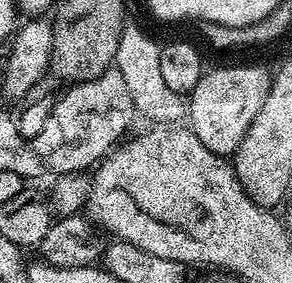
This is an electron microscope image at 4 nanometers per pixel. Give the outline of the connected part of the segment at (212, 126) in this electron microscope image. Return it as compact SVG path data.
M214 67L211 71L209 68L188 95L190 130L212 153L233 156L240 141L244 141L244 133L248 133L248 125L252 125L252 117L256 117L260 105L264 105L271 78L271 72L262 67Z

